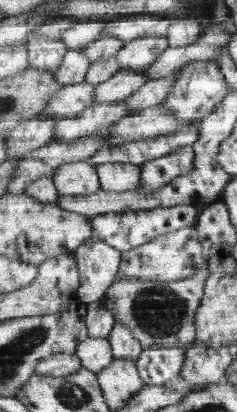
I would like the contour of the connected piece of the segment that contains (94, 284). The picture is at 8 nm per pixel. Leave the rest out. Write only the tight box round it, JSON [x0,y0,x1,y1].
[72,237,123,304]

